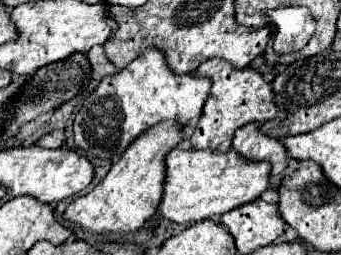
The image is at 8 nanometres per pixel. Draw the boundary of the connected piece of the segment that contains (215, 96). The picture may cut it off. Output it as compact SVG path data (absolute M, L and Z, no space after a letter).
M209 59L197 67L197 77L211 79L211 93L203 105L200 119L191 135L191 147L193 149L217 149L217 151L229 151L233 133L247 125L247 123L263 123L275 117L285 117L273 103L273 89L271 83L263 79L257 71L251 67L245 69L233 69L223 59Z

